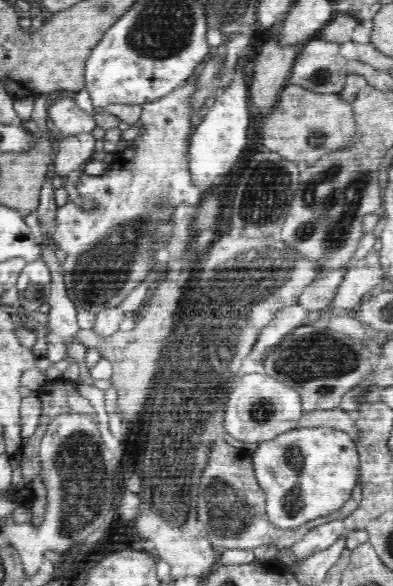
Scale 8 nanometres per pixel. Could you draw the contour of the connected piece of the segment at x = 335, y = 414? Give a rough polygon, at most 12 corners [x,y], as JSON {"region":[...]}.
{"region":[[340,407],[303,414],[300,427],[346,431],[354,441],[354,420]]}

